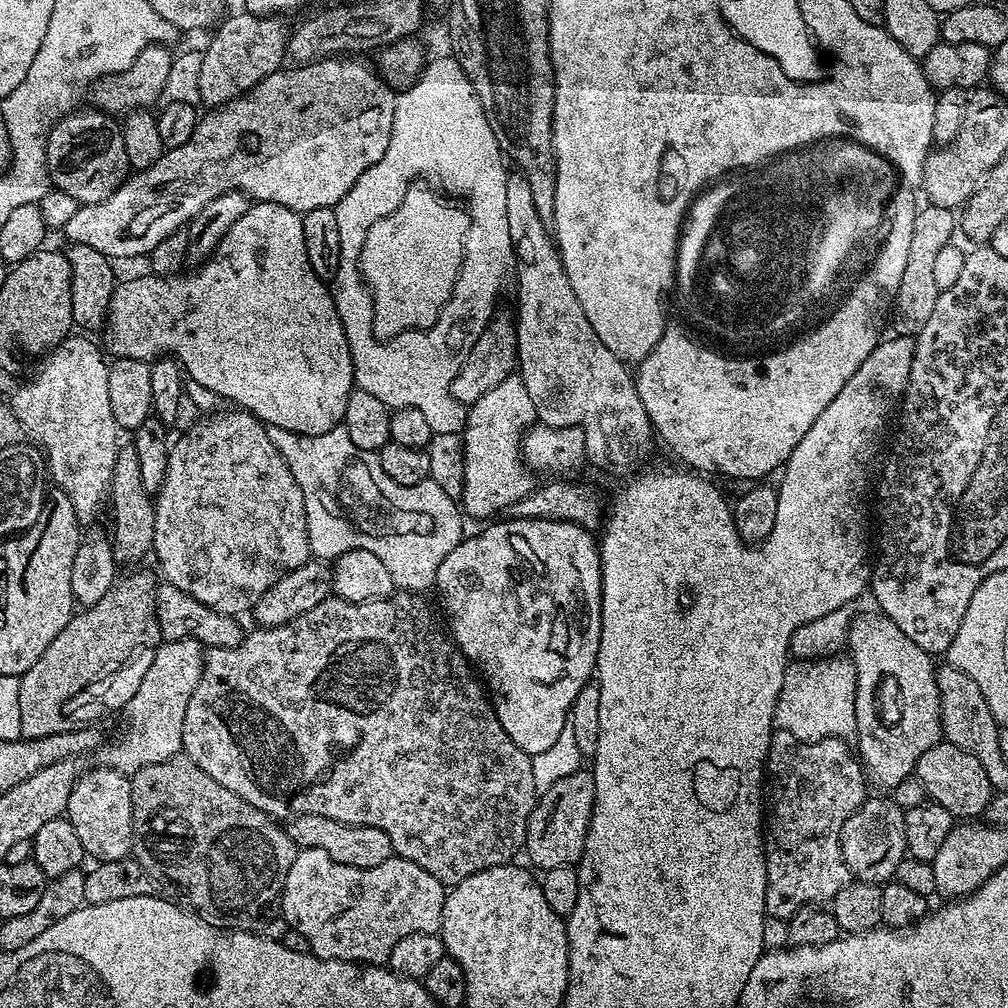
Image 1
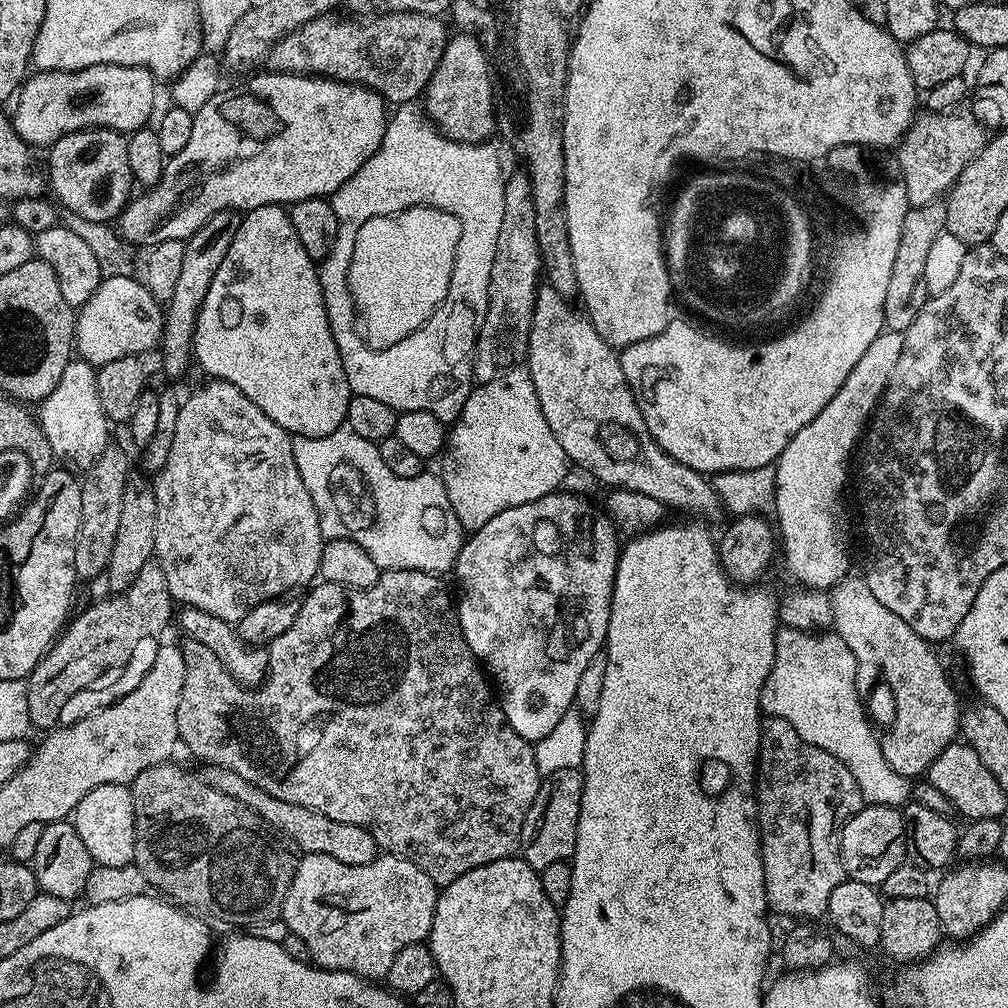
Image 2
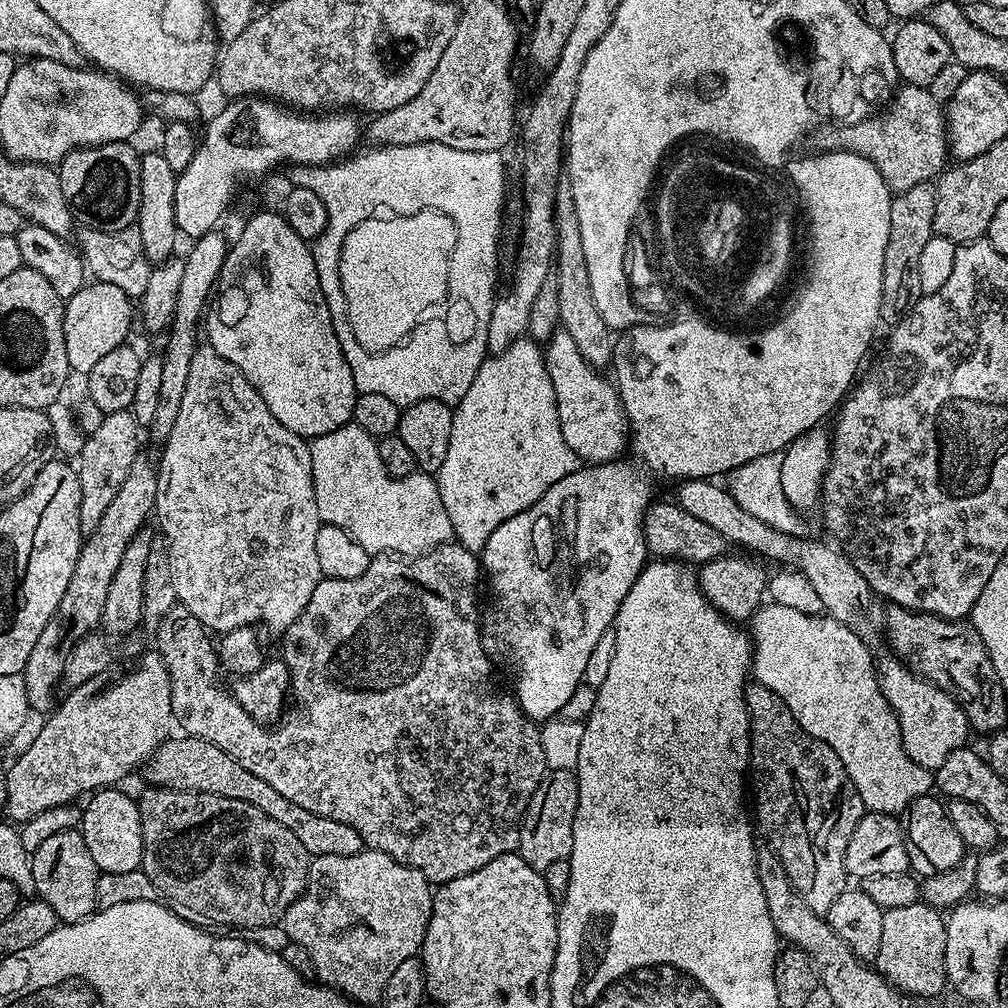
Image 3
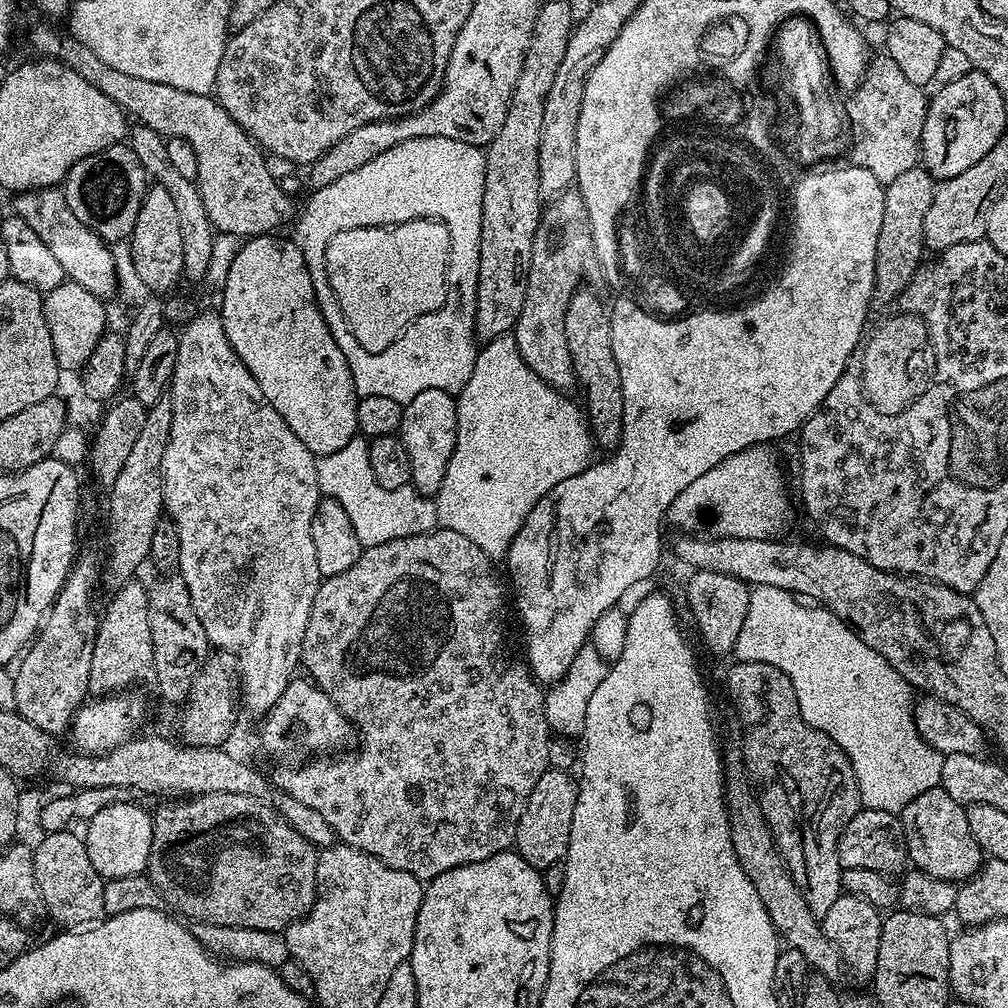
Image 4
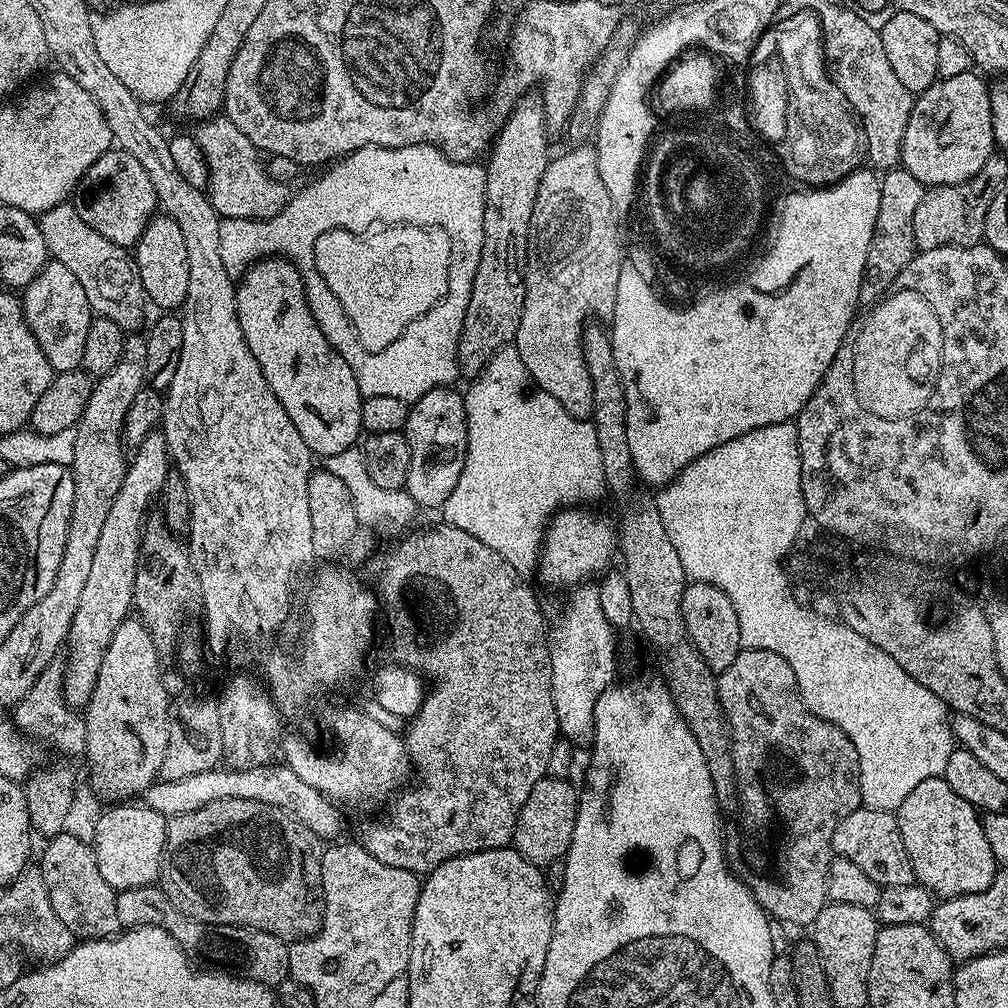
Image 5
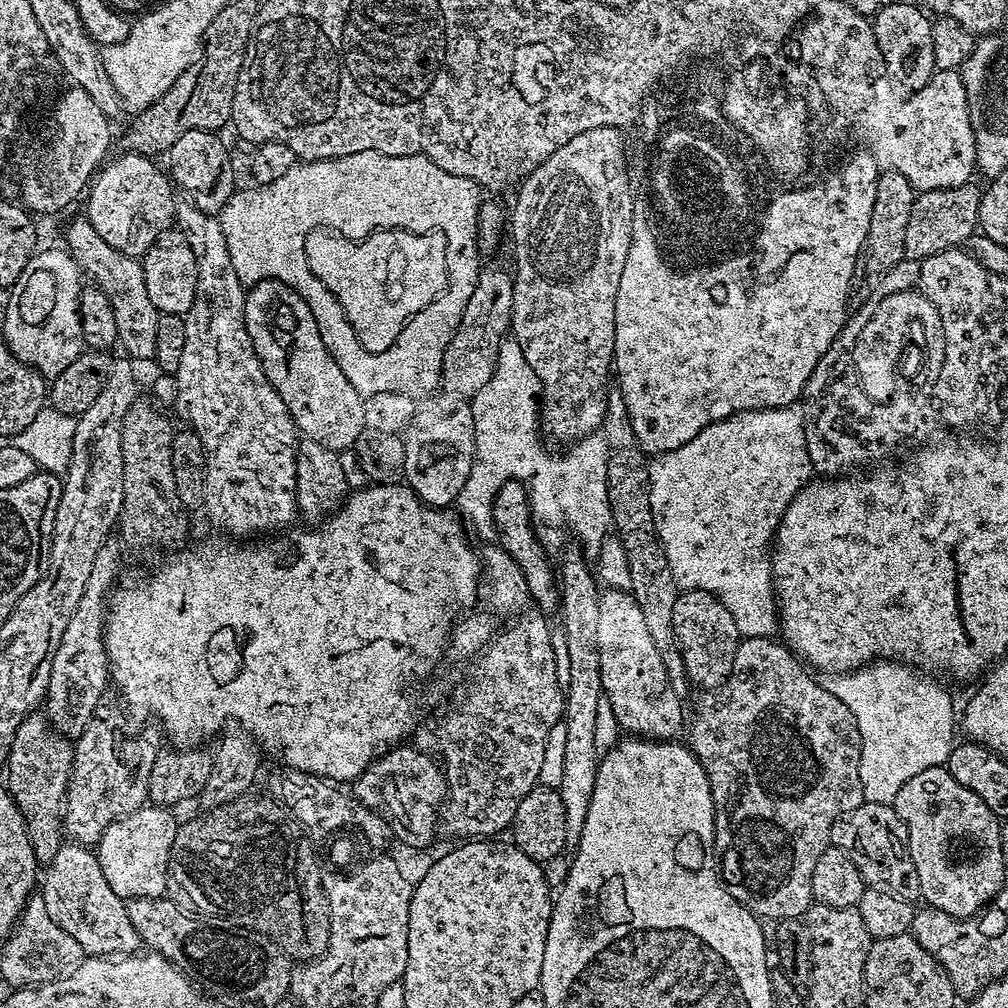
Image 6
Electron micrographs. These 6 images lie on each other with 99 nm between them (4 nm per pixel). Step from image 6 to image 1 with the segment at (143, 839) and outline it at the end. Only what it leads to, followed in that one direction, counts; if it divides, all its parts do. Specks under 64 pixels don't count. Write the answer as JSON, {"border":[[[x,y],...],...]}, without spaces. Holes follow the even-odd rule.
{"border":[[[96,766],[93,772],[88,772],[77,779],[74,790],[68,799],[66,818],[74,826],[78,838],[82,841],[85,853],[93,861],[122,860],[132,852],[132,819],[134,806],[132,805],[132,781],[123,772],[115,772],[112,768]]]}

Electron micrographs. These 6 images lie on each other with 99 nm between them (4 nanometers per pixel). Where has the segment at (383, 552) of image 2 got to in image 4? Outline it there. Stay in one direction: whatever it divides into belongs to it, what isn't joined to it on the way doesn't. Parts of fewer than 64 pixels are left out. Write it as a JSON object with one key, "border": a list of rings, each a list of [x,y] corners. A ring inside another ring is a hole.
{"border":[[[354,438],[346,442],[342,450],[334,450],[334,454],[319,457],[316,473],[321,493],[346,510],[346,518],[350,518],[350,526],[354,526],[354,534],[358,534],[358,542],[364,548],[378,546],[394,538],[431,532],[437,527],[435,499],[421,496],[411,486],[398,490],[386,490],[378,486],[374,470],[370,470],[367,439]]]}

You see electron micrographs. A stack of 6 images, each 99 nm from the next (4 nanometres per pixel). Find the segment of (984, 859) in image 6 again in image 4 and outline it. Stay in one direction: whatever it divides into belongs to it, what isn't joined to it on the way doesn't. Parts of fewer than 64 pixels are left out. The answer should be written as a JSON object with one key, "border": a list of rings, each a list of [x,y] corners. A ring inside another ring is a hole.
{"border":[[[939,786],[926,790],[926,794],[918,794],[914,802],[905,806],[902,823],[908,859],[919,871],[953,882],[963,882],[979,872],[982,853],[966,826],[964,810],[965,805],[954,802]]]}

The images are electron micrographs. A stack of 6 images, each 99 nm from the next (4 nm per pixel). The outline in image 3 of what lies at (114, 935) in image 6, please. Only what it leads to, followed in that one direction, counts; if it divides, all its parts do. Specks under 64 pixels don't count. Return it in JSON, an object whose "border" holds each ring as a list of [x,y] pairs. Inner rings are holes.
{"border":[[[62,830],[62,834],[46,838],[46,842],[31,853],[31,858],[35,895],[54,910],[57,921],[77,924],[97,911],[96,887],[101,871],[94,858],[90,858],[90,850],[86,850],[86,842],[79,830]]]}

